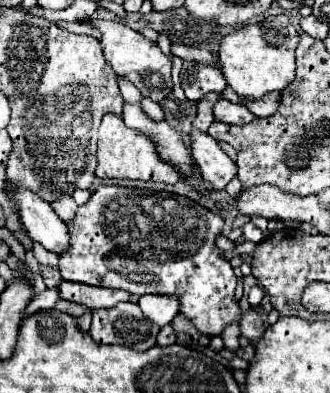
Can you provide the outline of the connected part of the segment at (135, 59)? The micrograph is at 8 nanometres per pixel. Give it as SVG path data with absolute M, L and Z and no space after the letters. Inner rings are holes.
M91 21L91 25L95 25L101 31L101 47L105 53L107 63L111 65L111 69L129 79L143 97L149 97L151 101L159 103L161 99L167 97L169 91L173 91L173 81L171 81L171 57L165 55L155 41L149 41L147 37L143 37L139 31L133 31L131 27L123 25L123 23L115 23L115 21Z

